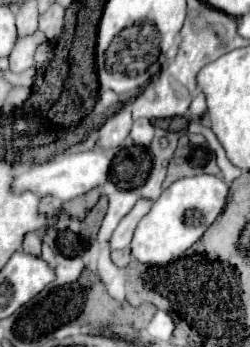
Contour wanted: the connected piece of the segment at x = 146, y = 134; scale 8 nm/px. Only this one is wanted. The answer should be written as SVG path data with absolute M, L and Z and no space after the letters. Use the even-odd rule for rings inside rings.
M136 119L134 125L132 125L132 131L130 131L130 137L136 145L142 145L142 147L148 147L152 137L154 137L154 127L148 119Z

